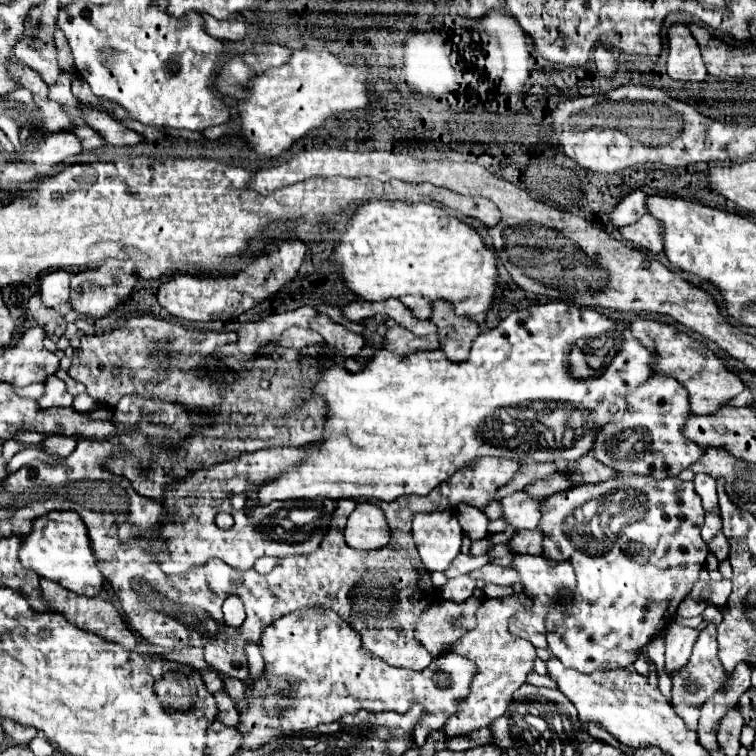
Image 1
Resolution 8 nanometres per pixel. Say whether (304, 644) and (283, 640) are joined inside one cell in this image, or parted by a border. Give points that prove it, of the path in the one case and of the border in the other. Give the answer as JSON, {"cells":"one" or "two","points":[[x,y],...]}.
{"cells":"one","points":[[292,645]]}

